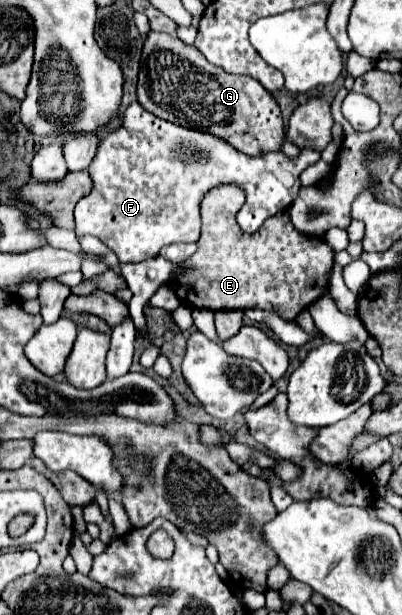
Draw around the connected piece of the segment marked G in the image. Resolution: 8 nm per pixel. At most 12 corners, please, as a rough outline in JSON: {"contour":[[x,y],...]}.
{"contour":[[150,31],[138,103],[254,157],[286,137],[256,79]]}

